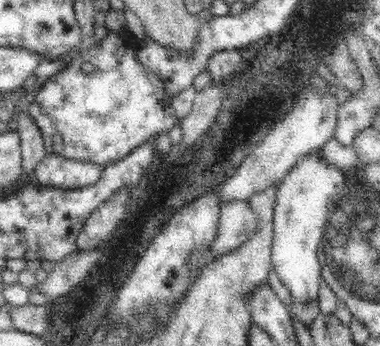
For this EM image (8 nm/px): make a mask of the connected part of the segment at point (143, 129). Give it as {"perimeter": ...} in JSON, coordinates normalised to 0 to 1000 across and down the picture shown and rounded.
{"perimeter":[[[282,84],[263,133],[245,130],[226,150],[208,150],[176,194],[118,234],[71,321],[74,338],[89,344],[89,361],[100,361],[111,379],[124,445],[232,462],[276,483],[329,454],[405,387],[447,379],[466,355],[455,303],[437,292],[432,275],[432,240],[368,182],[358,145],[366,127],[334,87],[295,92],[295,84]]]}

